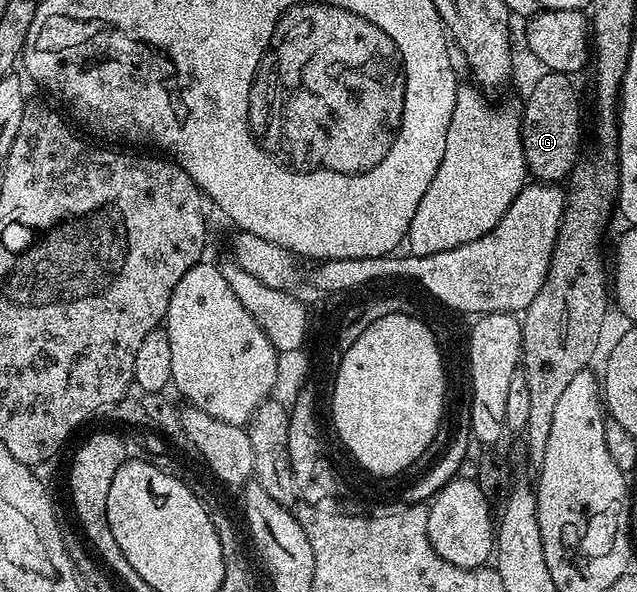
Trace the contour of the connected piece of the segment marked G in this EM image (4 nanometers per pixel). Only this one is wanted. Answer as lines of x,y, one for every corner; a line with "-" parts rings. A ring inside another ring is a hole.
552,70
542,73
521,108
524,162
529,176
539,184
559,184
570,174
580,157
580,105
567,74

